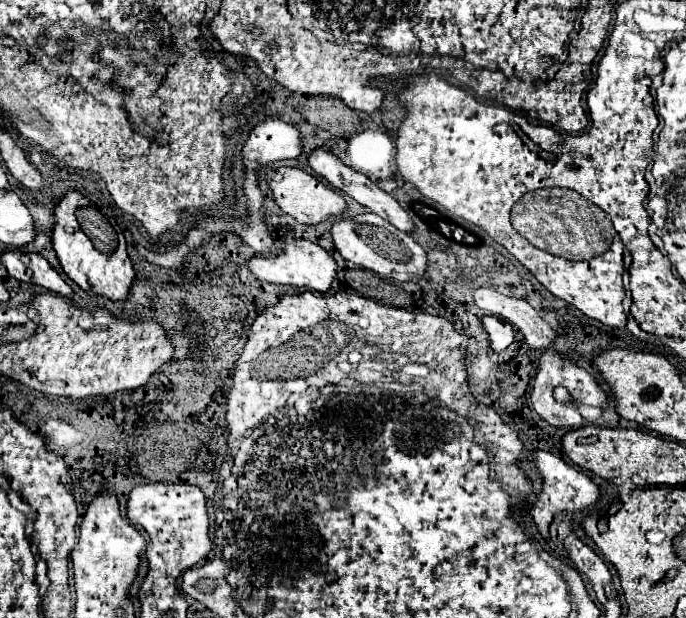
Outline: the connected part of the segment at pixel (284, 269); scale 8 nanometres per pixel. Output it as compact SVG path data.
M291 236L281 238L285 242L285 248L275 254L275 256L251 256L245 264L247 270L257 278L273 284L287 284L295 288L305 288L305 290L315 290L315 292L327 292L331 288L331 282L337 274L337 264L329 252L325 252L319 244L307 242L307 240L297 240Z

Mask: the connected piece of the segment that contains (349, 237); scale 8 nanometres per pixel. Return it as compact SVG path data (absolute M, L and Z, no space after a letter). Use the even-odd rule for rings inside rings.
M361 212L347 220L337 220L331 226L331 238L335 250L349 262L357 264L359 268L377 272L379 276L393 278L397 282L415 280L415 276L423 276L427 268L427 254L425 250L407 234L397 230L393 224L385 222L381 216L373 212Z

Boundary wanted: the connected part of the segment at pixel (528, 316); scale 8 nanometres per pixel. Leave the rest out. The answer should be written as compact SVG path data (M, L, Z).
M475 288L471 292L471 298L479 310L495 314L505 322L517 326L523 332L529 348L541 350L543 354L553 352L551 346L555 340L555 330L545 320L541 320L541 316L525 300L503 296L497 290L489 288Z

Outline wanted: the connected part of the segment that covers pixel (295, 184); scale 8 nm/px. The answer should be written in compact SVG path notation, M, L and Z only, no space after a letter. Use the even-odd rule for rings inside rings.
M281 166L281 168L267 168L267 184L273 192L275 204L289 216L293 216L297 222L301 224L317 224L321 220L325 220L327 216L335 216L343 210L347 210L347 204L343 200L343 196L339 196L339 192L331 190L327 184L323 184L321 180L317 180L315 176L303 172L301 168L289 168L289 166Z

